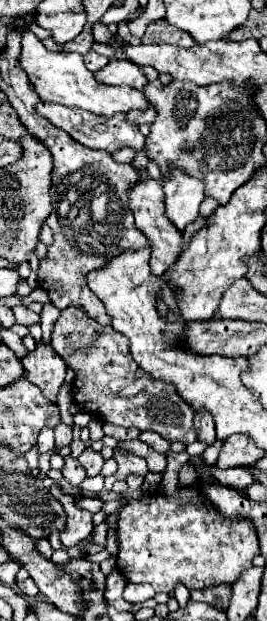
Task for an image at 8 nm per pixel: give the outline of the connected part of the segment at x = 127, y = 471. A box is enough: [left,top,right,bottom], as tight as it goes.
[105,451,147,489]

